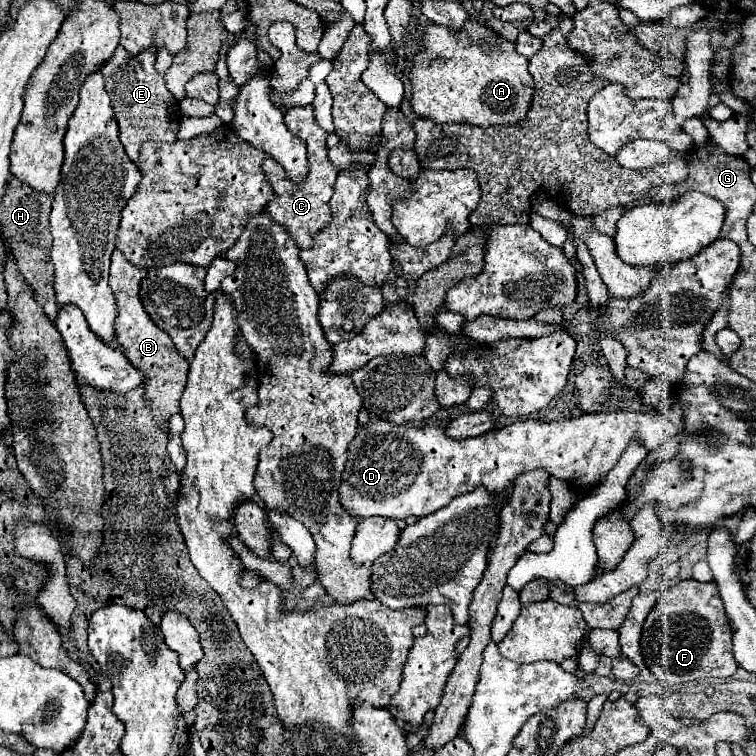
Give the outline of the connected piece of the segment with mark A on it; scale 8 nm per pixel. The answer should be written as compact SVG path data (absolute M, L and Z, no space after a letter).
M467 20L461 30L439 24L423 28L423 46L413 56L411 108L417 116L443 122L467 122L475 126L503 126L525 118L535 84L527 70L529 60L515 52L515 44L501 38L489 26Z

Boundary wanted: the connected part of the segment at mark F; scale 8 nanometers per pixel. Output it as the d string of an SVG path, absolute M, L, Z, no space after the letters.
M681 580L667 590L643 624L641 654L651 674L669 684L699 678L729 678L737 672L733 658L733 628L715 582Z

